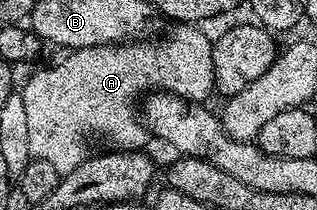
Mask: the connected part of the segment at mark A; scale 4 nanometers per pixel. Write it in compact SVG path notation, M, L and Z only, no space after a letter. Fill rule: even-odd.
M175 23L170 27L172 29L160 45L150 45L149 42L143 41L147 39L139 39L134 43L73 49L64 56L67 58L60 65L55 65L52 69L37 70L21 87L32 158L50 163L51 166L57 167L57 171L62 175L73 171L73 167L80 165L89 155L87 137L104 137L120 150L139 151L144 148L143 144L149 141L149 130L143 124L140 110L137 108L144 95L162 91L177 95L186 101L206 102L206 97L216 92L212 38L207 38L199 30L202 28L191 23Z

